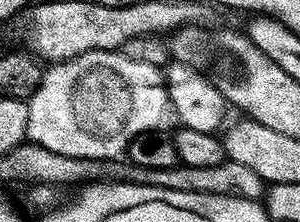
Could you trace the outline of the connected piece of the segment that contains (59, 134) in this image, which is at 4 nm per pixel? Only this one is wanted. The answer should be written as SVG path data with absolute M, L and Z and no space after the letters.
M123 51L112 52L88 52L78 54L77 57L60 63L53 63L47 69L42 78L42 82L38 86L38 90L32 95L31 100L27 101L28 106L28 134L27 139L33 144L50 150L54 154L64 154L70 158L94 158L95 160L111 160L120 158L127 153L128 145L132 143L136 137L141 136L143 132L156 132L159 124L163 122L164 115L169 115L170 105L168 102L168 85L166 76L161 69L154 66L146 66L146 62L134 62L134 58L126 58Z

